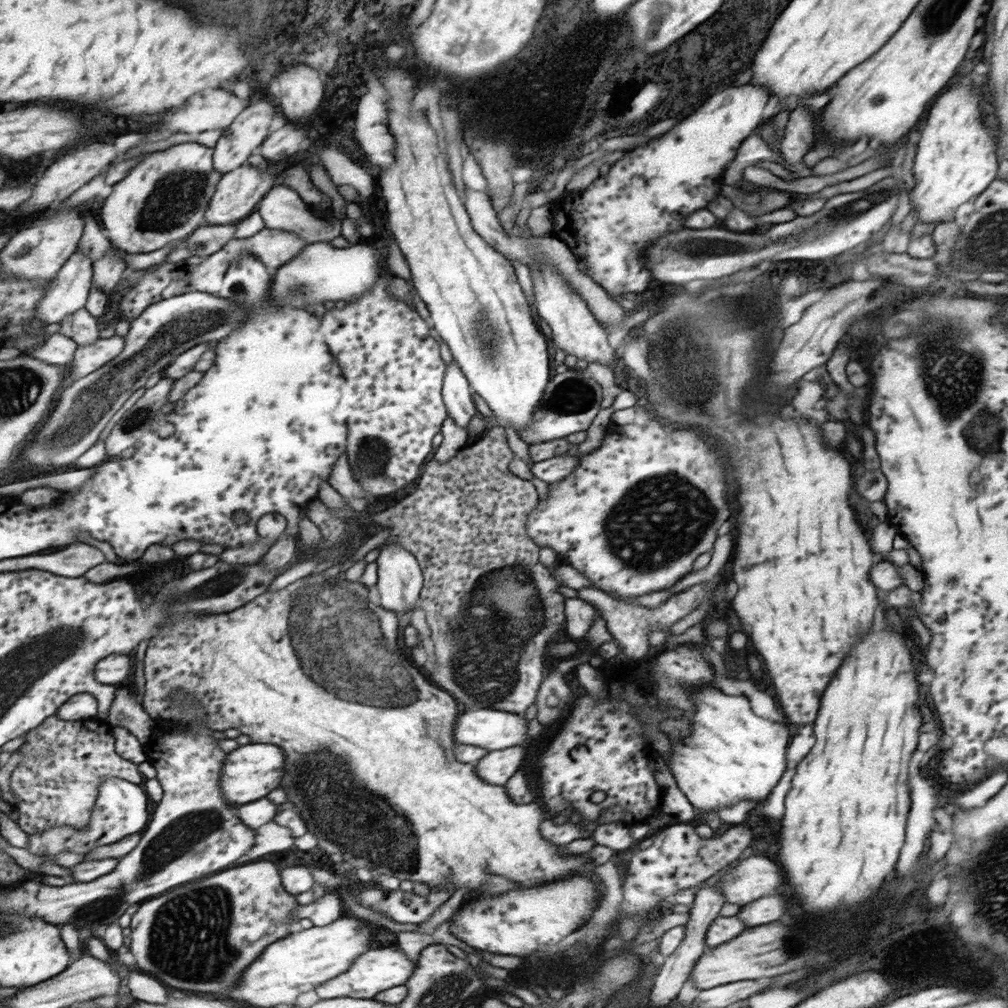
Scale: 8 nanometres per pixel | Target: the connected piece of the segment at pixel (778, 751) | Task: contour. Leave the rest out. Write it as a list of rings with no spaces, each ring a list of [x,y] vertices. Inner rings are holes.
[[[701,688],[697,694],[691,696],[695,704],[695,714],[689,720],[691,722],[690,734],[681,738],[681,742],[671,744],[671,760],[669,768],[673,772],[673,778],[679,786],[679,790],[685,794],[689,804],[693,808],[699,808],[703,812],[717,812],[723,808],[729,808],[731,804],[745,800],[753,800],[755,804],[763,802],[779,776],[785,772],[785,748],[789,742],[789,732],[785,726],[775,724],[771,720],[765,720],[761,716],[755,716],[749,708],[747,698],[743,696],[732,696],[721,694],[721,691],[711,688]]]

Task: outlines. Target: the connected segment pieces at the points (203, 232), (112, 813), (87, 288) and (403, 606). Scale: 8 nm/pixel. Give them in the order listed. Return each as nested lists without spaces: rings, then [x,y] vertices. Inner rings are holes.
[[[204,224],[187,237],[187,250],[194,256],[194,260],[207,258],[220,252],[221,248],[235,239],[237,227],[233,225],[213,226]]]
[[[109,777],[101,785],[100,796],[97,798],[96,808],[93,810],[89,828],[73,828],[73,826],[59,826],[57,829],[29,835],[27,850],[38,856],[52,858],[60,852],[72,851],[77,854],[89,853],[99,846],[112,845],[131,834],[142,832],[147,822],[151,820],[151,804],[143,784],[137,785],[119,777]]]
[[[77,250],[67,260],[59,274],[47,285],[47,293],[37,305],[37,318],[45,324],[60,323],[67,315],[77,312],[86,306],[94,284],[94,262],[83,252]]]
[[[386,542],[380,548],[376,562],[377,591],[385,611],[396,614],[412,613],[418,607],[419,594],[422,588],[422,572],[412,554],[401,548],[401,544]]]

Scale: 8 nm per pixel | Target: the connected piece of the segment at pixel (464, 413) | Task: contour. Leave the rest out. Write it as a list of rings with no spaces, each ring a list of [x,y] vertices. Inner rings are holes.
[[[449,362],[448,369],[444,372],[443,402],[448,407],[448,417],[465,429],[467,420],[477,415],[471,399],[472,388],[463,376],[455,362]]]

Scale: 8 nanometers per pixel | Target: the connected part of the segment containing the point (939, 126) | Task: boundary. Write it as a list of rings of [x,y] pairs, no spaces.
[[[961,79],[953,82],[949,90],[937,98],[933,110],[929,110],[916,132],[918,141],[912,160],[915,185],[909,192],[909,202],[919,224],[952,222],[955,209],[979,192],[983,193],[998,170],[997,137],[983,125],[981,116],[985,114],[979,111],[979,95],[983,95],[979,85],[962,84]]]

